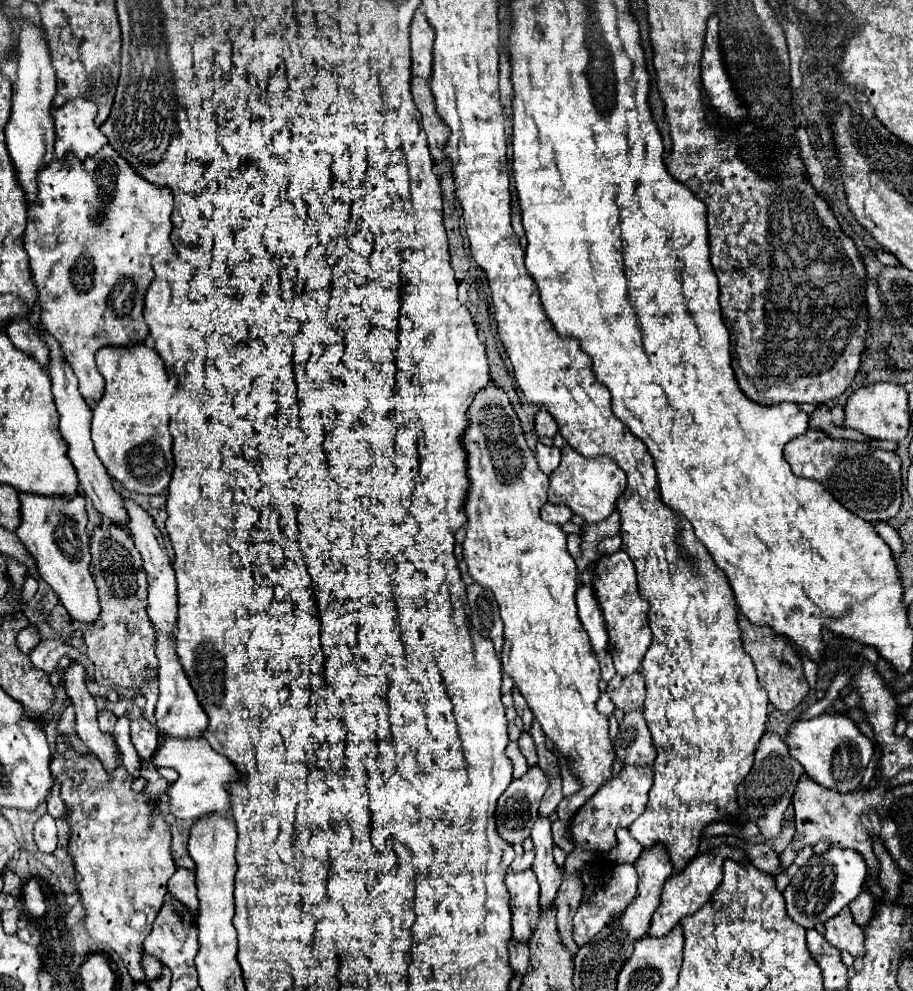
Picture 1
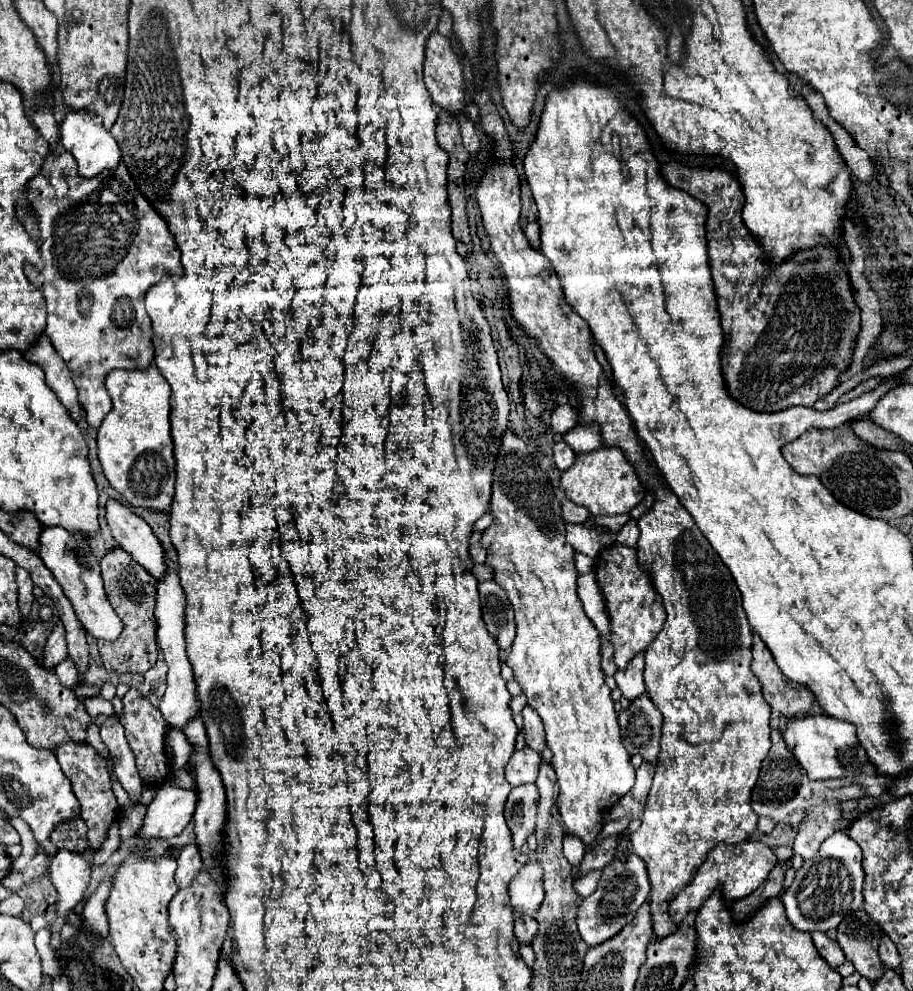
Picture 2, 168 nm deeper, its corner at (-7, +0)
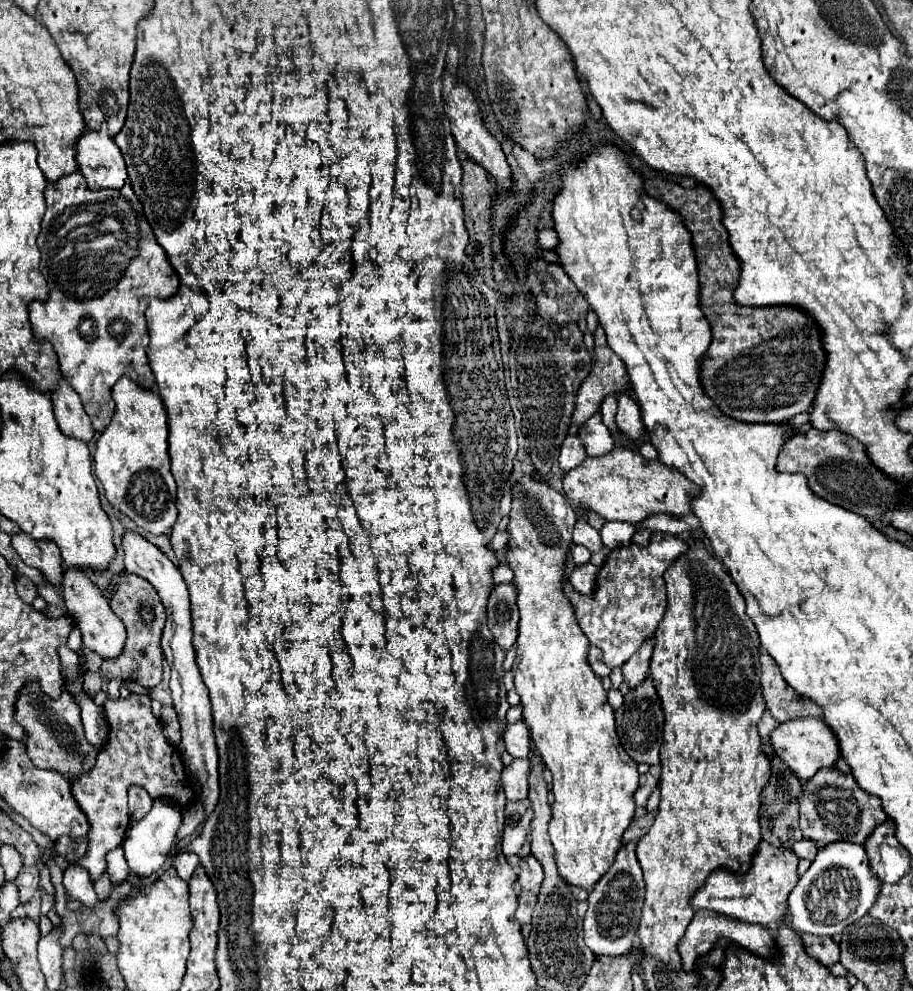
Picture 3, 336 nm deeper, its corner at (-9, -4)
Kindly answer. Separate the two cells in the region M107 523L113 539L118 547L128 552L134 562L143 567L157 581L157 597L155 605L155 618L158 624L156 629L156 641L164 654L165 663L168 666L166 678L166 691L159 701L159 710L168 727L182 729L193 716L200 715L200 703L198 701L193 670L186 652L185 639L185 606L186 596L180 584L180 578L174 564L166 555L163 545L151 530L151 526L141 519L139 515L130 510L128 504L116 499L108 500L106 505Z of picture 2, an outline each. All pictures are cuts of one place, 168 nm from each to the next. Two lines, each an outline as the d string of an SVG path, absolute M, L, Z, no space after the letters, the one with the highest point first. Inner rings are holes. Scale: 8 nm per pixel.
M116 499L108 500L105 518L118 547L128 552L159 583L168 570L167 555L151 526L134 514L128 504Z
M165 557L168 570L163 579L157 583L157 597L155 605L155 618L158 624L156 629L156 641L158 647L164 654L165 663L168 666L166 678L166 691L159 701L159 710L164 720L168 722L168 727L182 729L193 716L200 715L200 703L198 701L193 670L189 663L186 652L185 639L185 606L186 596L180 584L177 569L169 559Z

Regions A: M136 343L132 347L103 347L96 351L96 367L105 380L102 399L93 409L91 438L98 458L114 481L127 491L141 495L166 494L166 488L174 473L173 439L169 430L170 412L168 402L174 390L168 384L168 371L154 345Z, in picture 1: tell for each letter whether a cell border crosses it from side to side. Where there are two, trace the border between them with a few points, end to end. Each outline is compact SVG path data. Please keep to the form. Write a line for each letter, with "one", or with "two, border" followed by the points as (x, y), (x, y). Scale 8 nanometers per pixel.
A: one

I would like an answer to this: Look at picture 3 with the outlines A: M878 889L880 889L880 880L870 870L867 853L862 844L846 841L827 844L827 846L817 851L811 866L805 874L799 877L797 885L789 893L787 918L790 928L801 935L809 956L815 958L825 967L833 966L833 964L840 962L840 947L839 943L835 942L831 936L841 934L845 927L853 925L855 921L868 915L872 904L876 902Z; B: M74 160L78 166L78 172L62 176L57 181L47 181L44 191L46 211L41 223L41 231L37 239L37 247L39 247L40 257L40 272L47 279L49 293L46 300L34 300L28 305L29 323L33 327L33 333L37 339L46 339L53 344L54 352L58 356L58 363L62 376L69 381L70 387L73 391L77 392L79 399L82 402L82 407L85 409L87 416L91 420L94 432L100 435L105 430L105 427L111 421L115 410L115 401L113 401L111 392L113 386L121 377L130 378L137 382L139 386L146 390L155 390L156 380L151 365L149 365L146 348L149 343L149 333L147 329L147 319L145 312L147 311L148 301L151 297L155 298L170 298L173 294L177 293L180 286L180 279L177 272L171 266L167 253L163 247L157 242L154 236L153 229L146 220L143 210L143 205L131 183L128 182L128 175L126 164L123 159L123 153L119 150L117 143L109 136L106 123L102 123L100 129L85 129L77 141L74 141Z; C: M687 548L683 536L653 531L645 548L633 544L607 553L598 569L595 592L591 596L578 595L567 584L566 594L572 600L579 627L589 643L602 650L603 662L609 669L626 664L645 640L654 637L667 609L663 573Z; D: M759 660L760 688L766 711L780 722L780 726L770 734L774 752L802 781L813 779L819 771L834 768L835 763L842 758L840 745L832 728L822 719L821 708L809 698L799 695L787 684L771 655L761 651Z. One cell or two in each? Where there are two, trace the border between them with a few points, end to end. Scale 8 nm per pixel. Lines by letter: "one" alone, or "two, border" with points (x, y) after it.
A: two, border (801, 935), (808, 933), (830, 937)
B: two, border (78, 170), (84, 177), (86, 184), (94, 190), (102, 188), (118, 189), (127, 181)
C: one
D: two, border (821, 718), (805, 716), (780, 723)

